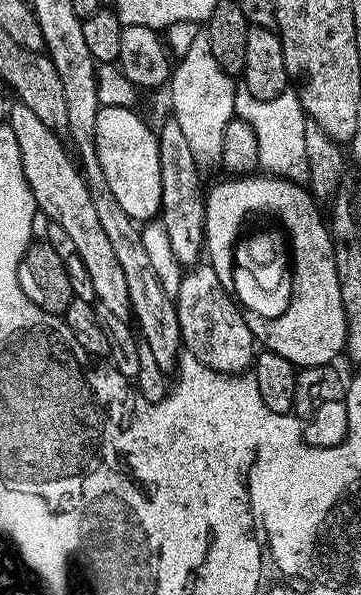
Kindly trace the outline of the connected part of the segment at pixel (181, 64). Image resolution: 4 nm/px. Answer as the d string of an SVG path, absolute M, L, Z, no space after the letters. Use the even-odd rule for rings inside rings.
M200 30L190 43L189 50L177 60L169 81L170 111L174 119L181 122L185 138L189 138L189 150L193 150L193 158L200 169L218 169L222 165L221 146L225 142L225 126L229 126L229 122L236 119L236 85L236 81L229 74L225 74L221 66L217 66L217 58L213 58L213 46L209 46L209 34L206 30Z

